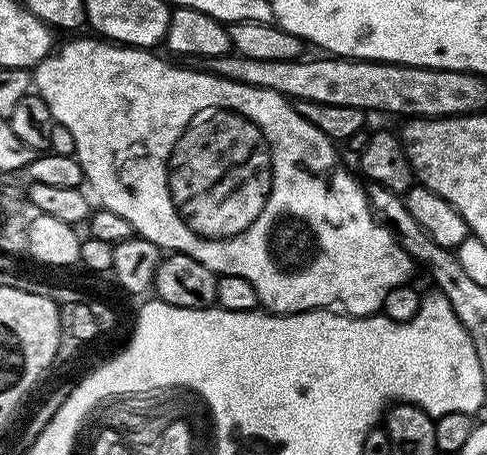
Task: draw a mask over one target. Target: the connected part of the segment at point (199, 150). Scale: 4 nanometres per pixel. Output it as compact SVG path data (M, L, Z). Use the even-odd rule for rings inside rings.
M70 37L66 44L62 48L59 46L57 50L46 56L38 62L38 66L33 68L32 71L32 83L36 88L36 93L42 98L44 102L48 105L48 109L52 113L55 123L64 125L64 129L68 129L68 133L72 133L72 141L76 141L76 149L74 150L74 155L80 161L82 166L82 174L84 176L85 182L90 183L90 187L94 190L93 198L99 199L101 206L105 210L111 211L112 213L120 213L120 217L124 217L124 221L128 221L128 225L132 225L135 236L147 239L156 244L157 247L162 248L163 252L173 253L175 255L187 255L192 257L196 261L200 261L200 265L208 265L208 269L212 269L214 274L220 275L235 275L236 277L244 277L244 281L252 281L252 289L256 289L258 294L258 302L267 312L273 313L275 315L295 315L298 311L316 311L319 309L330 309L337 305L345 314L347 315L377 315L382 310L382 302L384 297L388 297L388 293L392 293L392 289L409 284L411 282L410 274L416 271L416 264L412 256L403 249L397 241L392 237L392 233L388 233L388 229L384 229L378 222L374 219L374 212L370 209L370 202L366 199L366 189L365 186L360 182L357 183L354 180L354 175L345 167L344 164L338 160L338 155L334 152L334 147L336 147L335 140L328 138L324 133L320 133L320 129L316 129L316 125L312 125L312 121L308 121L304 118L302 114L297 109L297 106L291 100L287 99L285 95L276 93L275 91L269 91L263 87L253 87L252 85L244 85L243 83L237 83L231 79L222 79L220 76L211 73L209 70L203 69L203 71L189 71L186 67L173 67L166 59L161 59L160 56L154 55L153 50L144 47L127 47L123 44L116 43L113 41L107 41L101 37L93 37L94 39L74 39L78 37ZM241 129L244 133L250 133L253 137L250 143L245 147L244 153L241 155L240 159L244 163L250 163L250 167L189 167L186 163L234 163L238 159L238 155L242 149L242 139L244 137L243 133L238 131ZM190 203L190 221L184 213L184 207Z

